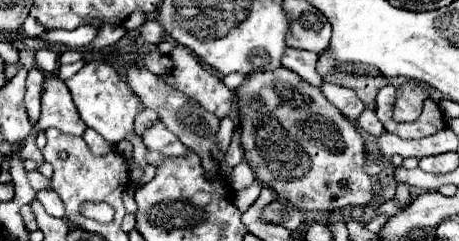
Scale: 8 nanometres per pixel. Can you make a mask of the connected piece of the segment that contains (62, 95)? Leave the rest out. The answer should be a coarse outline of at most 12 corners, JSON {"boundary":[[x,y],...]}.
{"boundary":[[45,77],[39,129],[71,135],[87,129],[67,85]]}

